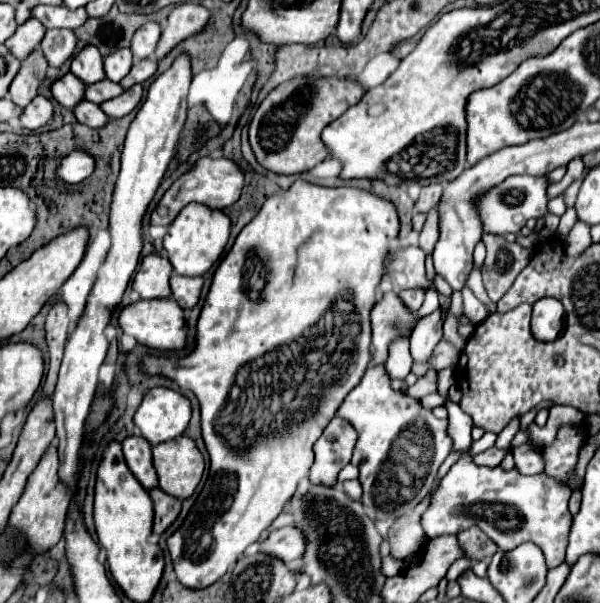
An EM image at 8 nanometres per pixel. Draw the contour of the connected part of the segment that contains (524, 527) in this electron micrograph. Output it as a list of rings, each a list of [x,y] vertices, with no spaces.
[[[464,455],[434,485],[430,505],[422,513],[420,525],[430,539],[458,535],[460,531],[478,525],[504,551],[510,551],[524,541],[532,541],[542,547],[548,557],[548,567],[556,567],[564,561],[572,529],[572,515],[568,511],[570,493],[570,487],[546,473],[522,475],[516,467],[510,471],[500,465],[480,467],[474,465],[472,457]]]

